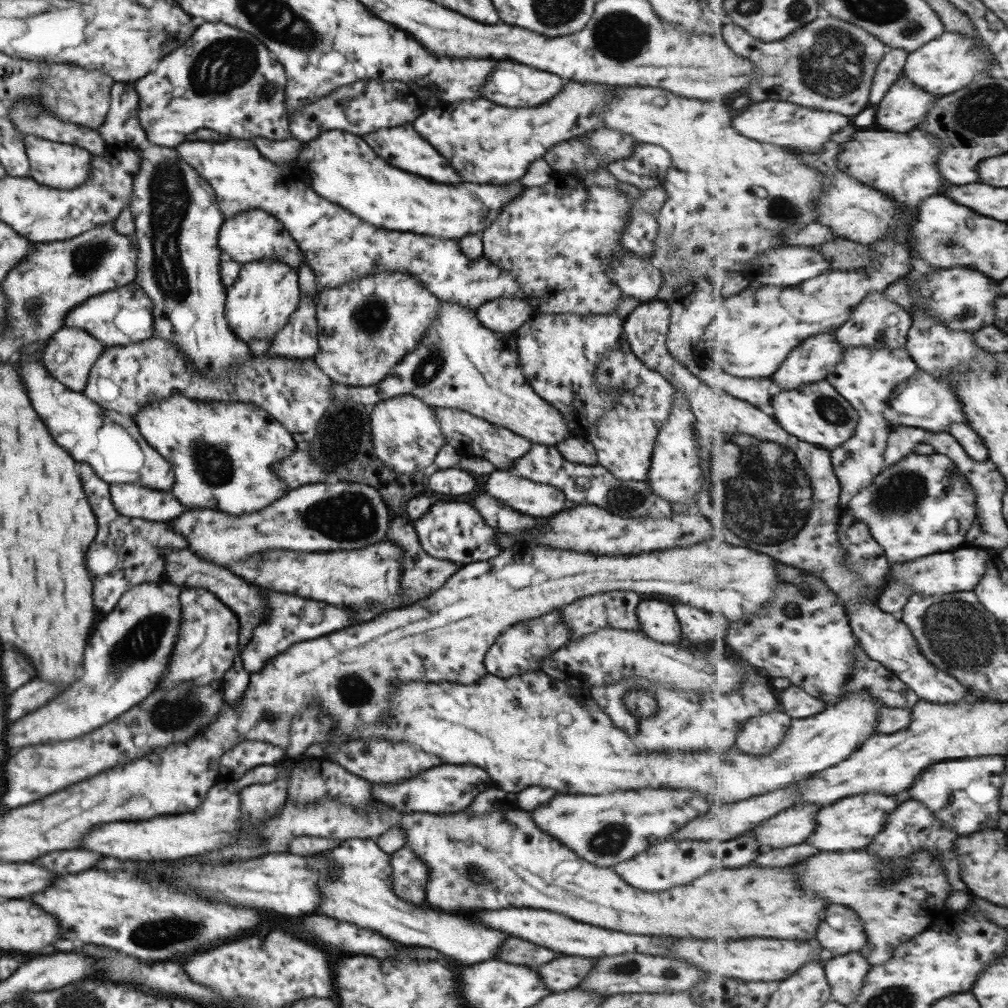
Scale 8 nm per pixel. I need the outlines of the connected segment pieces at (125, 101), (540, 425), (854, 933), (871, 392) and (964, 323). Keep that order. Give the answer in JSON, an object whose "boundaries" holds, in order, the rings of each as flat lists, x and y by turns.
{"boundaries":[[[114,82,110,90,110,105,104,121,97,128,107,150,121,151,135,149,146,142,146,136,136,117,138,94,134,91,133,82]],[[440,300,438,303,440,309,428,328,427,334,418,342,416,349,403,356,401,361,393,366,391,372,381,379,381,382,371,387,333,383,330,390,332,400,347,400,350,404,359,402,359,404,371,406,387,398,409,394,420,398,427,406,463,410,494,425,505,427,513,434,518,434,532,443,549,446,565,439,568,430,560,412,533,392,521,372,519,361,517,361,514,335,493,332,485,328,477,320,473,310,467,310,456,302]],[[830,904,825,922,820,922,816,939,825,950,822,958,833,958,847,952,857,952,867,944,867,934,857,912,847,906]],[[858,346,857,348,848,349,844,359,836,367,833,375,826,378,858,410,861,416,856,428,857,434,849,442,845,442,843,446,840,446,837,452,833,452,832,463,843,488,840,500,844,510,847,510,849,502,861,489,866,489,869,485,873,484,874,478,884,471,886,467,885,453,888,448,887,440,889,440,891,431,894,429,885,418,885,407,889,405,892,392,899,385,908,381,909,378,915,377,918,371,919,367,916,364,916,360,906,348,891,350,888,347]],[[956,267,941,269,939,272,931,273,927,278,923,277,916,284,917,289,921,289,920,294,913,294,909,276,901,277,889,285,884,292,889,299,901,305,909,313,913,307,917,307,918,310,927,307,926,310,939,315,945,325,952,327,953,330,978,331,996,322,997,298,1000,297,999,282,1000,280,991,278,981,271]]]}

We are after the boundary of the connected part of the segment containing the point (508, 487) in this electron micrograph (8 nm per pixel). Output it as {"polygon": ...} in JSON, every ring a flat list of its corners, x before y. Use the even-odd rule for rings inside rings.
{"polygon":[[491,472,487,476,487,482,485,482,485,492,489,496,493,496,495,500,499,500,499,502,507,504,509,508,513,508,521,514,527,514,527,516,555,514,555,512,564,508,563,502,566,499,564,494,554,486,541,486,541,484,535,484,535,482,529,482,529,480,523,480,523,478,515,478,509,472]]}

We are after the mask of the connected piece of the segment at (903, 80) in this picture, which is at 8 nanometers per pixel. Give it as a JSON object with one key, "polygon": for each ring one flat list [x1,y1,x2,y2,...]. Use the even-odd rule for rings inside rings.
{"polygon":[[902,72,886,97,874,107,874,123,891,132,909,132,933,110,933,98,941,98,941,95,923,90]]}

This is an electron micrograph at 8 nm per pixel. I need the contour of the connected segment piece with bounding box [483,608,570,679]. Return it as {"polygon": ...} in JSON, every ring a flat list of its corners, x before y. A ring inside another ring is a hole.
{"polygon":[[557,608,533,620,517,622,509,626,509,630,499,634,497,642,493,642,491,648,484,654,483,662,486,672,504,679,517,677,528,671,539,671,540,662,559,650,569,638,569,626,565,626,560,620,561,609],[529,626,531,626,531,634,529,634]]}

